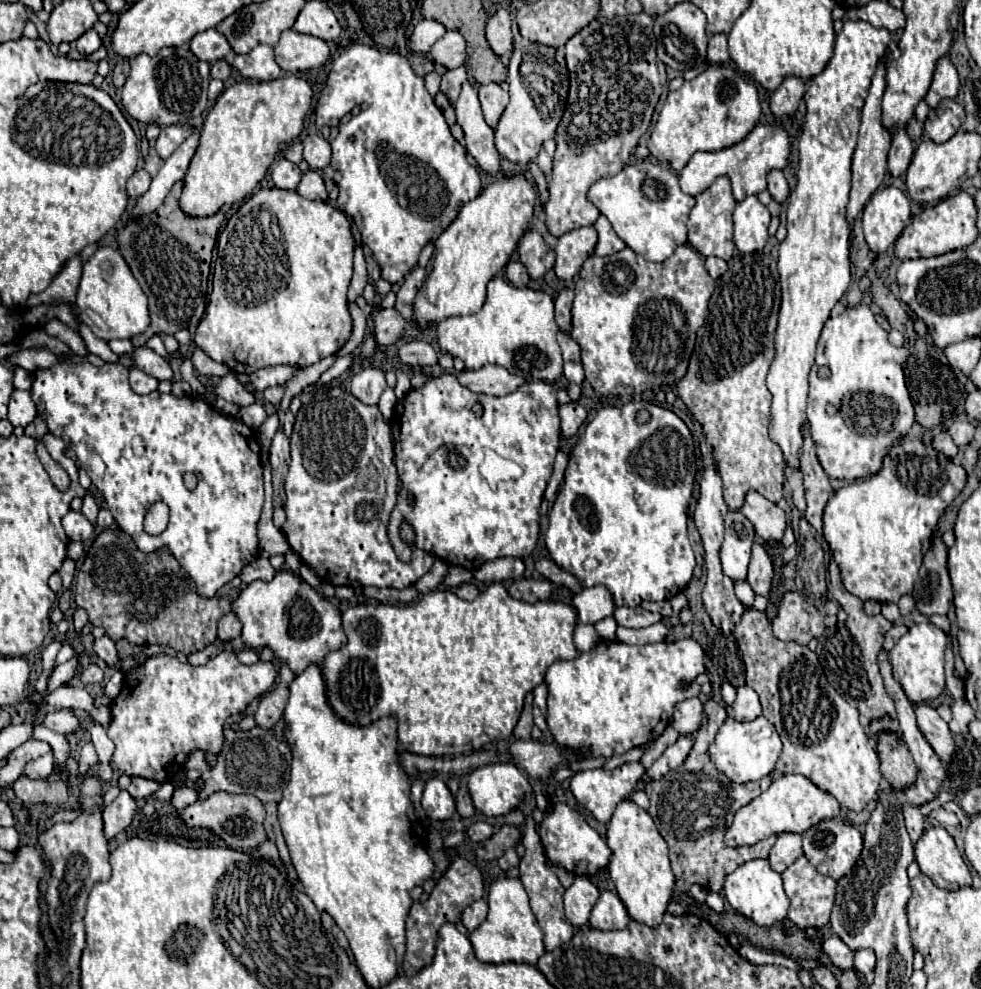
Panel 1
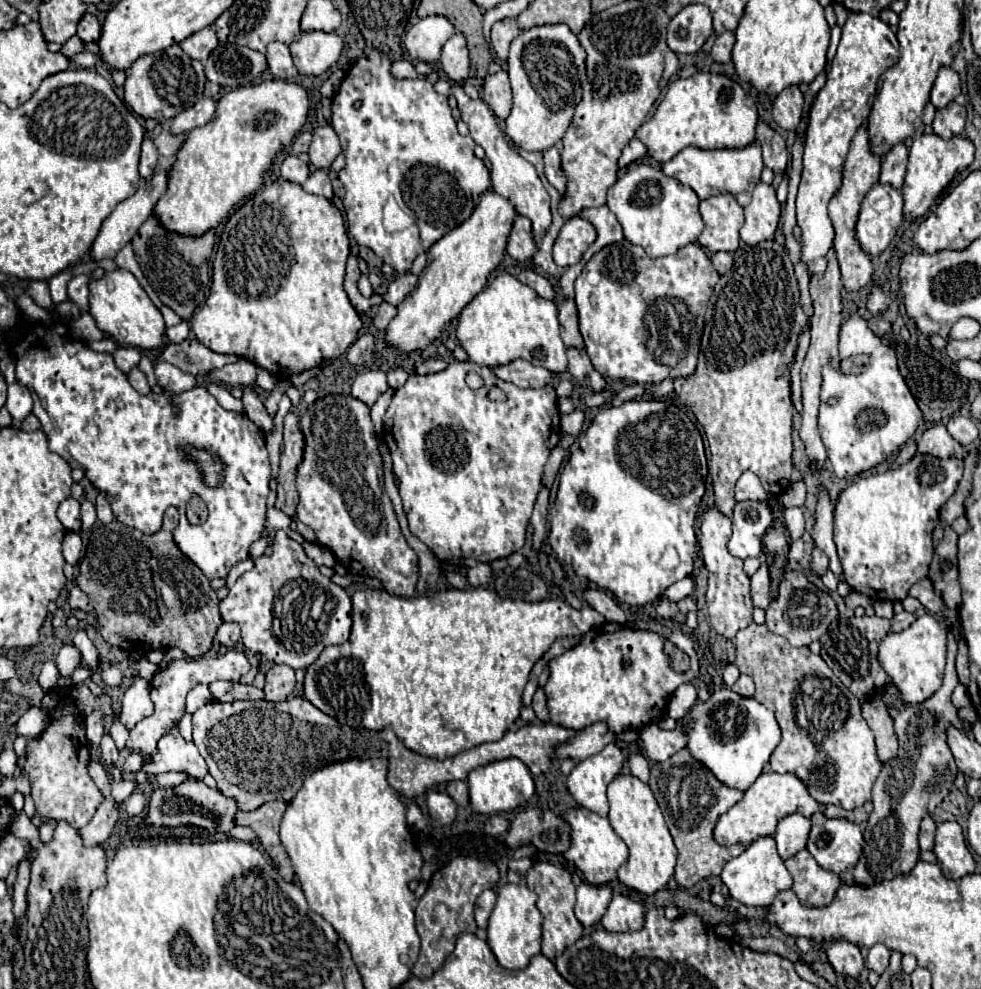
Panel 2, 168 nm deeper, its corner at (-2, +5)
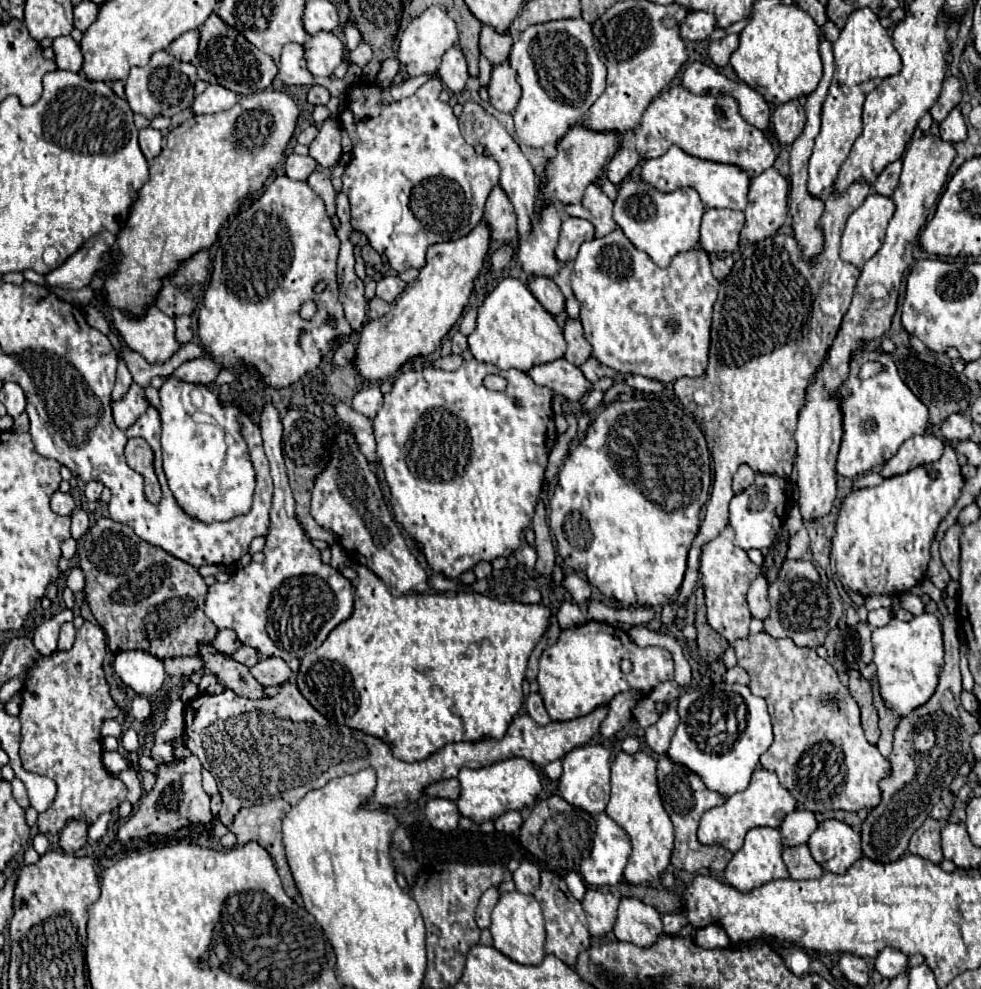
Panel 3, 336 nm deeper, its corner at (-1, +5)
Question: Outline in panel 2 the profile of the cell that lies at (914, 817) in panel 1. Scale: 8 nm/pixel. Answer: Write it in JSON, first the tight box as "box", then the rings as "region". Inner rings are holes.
{"box":[920,817,936,851],"region":[[[924,817],[920,825],[920,849],[922,851],[928,851],[934,847],[934,829],[936,829],[936,823],[932,821],[932,817]]]}

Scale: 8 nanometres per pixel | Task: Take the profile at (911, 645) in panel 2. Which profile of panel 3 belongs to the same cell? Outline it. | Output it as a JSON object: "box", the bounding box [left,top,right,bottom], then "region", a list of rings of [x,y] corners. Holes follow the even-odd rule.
{"box":[873,613,943,717],"region":[[[923,613],[911,621],[899,621],[893,617],[885,627],[873,629],[873,649],[879,693],[887,709],[899,717],[907,717],[913,709],[925,705],[935,693],[937,679],[943,669],[941,621],[931,613]]]}

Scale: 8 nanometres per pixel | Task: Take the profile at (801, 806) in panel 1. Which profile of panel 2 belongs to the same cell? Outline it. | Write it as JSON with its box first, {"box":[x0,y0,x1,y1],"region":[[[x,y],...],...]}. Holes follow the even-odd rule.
{"box":[714,771,822,845],"region":[[[766,771],[762,773],[756,783],[744,791],[744,799],[738,801],[734,807],[730,807],[720,821],[716,823],[714,829],[714,839],[720,845],[734,845],[734,843],[752,843],[758,837],[766,837],[766,835],[774,835],[774,829],[778,825],[780,819],[792,815],[792,813],[800,813],[804,817],[812,817],[816,811],[820,811],[822,805],[810,797],[806,785],[792,773],[774,773],[774,771]]]}

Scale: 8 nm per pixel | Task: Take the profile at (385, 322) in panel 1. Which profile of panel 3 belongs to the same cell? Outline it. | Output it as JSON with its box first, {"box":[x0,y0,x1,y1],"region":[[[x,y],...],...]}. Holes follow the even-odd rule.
{"box":[369,297,389,319],"region":[[[373,297],[371,301],[369,301],[369,317],[371,319],[379,319],[379,317],[383,317],[387,311],[389,311],[389,303],[387,301],[383,301],[383,299],[379,299],[379,297]]]}

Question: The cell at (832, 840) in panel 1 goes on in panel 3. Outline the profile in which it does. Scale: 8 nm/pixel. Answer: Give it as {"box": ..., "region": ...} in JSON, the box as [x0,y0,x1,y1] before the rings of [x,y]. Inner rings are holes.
{"box":[807,821,863,873],"region":[[[823,821],[807,841],[813,859],[829,873],[845,873],[863,853],[861,837],[847,823]]]}

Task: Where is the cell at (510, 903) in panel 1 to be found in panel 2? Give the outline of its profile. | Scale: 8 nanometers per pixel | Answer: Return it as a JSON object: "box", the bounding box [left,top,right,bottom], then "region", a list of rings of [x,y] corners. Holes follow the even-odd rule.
{"box":[488,883,542,969],"region":[[[506,883],[498,889],[498,899],[488,921],[488,945],[496,961],[504,969],[524,969],[530,957],[540,953],[542,943],[542,915],[536,907],[536,893],[526,887],[526,883],[512,885]]]}

